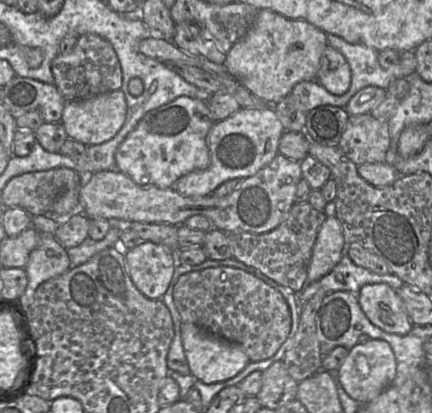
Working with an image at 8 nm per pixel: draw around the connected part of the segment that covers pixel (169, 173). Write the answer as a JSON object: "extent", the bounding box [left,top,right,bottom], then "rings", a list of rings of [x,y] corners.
{"extent":[115,96,216,188],"rings":[[[181,96],[146,113],[115,153],[117,170],[138,185],[173,188],[182,176],[210,165],[207,135],[216,123],[207,102]]]}

